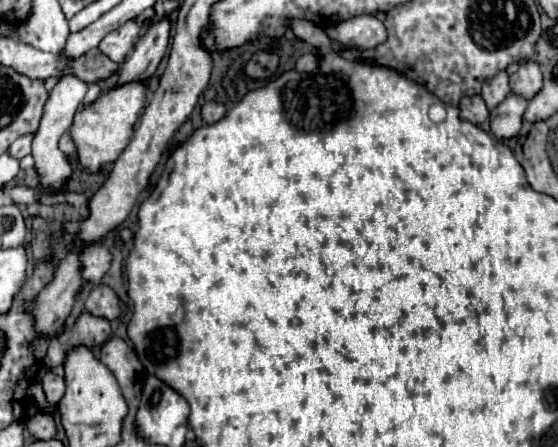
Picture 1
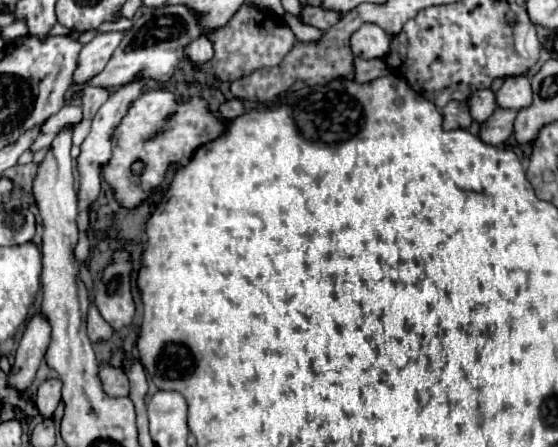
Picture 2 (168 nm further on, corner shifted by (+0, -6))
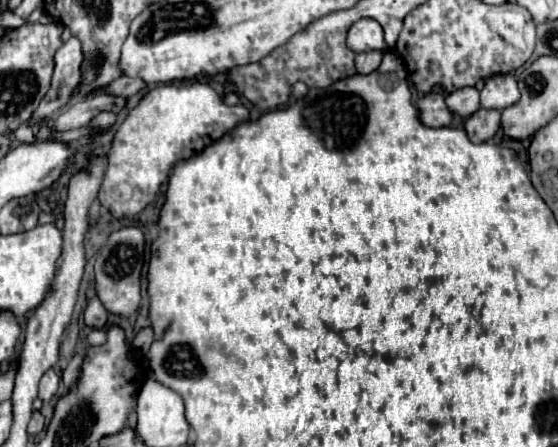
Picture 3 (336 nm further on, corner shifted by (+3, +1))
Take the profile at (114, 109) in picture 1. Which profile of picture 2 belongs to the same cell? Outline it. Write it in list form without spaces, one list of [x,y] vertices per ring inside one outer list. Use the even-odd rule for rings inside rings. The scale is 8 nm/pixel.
[[[148,90],[132,102],[128,114],[112,132],[112,158],[108,166],[104,166],[102,176],[114,188],[116,200],[126,208],[134,208],[146,196],[150,196],[152,188],[162,182],[170,164],[188,162],[198,146],[218,138],[224,128],[226,122],[216,120],[204,100],[192,98],[190,102],[176,102],[174,94],[166,90]],[[138,158],[146,164],[146,170],[140,174],[140,178],[130,172],[130,164]]]

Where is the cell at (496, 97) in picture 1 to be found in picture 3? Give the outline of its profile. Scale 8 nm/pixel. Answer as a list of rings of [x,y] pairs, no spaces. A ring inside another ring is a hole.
[[[463,87],[445,97],[445,103],[451,113],[469,117],[479,109],[479,91],[475,87]]]

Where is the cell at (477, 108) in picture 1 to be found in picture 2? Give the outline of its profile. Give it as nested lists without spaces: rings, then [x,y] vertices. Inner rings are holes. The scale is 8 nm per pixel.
[[[448,102],[442,108],[444,116],[444,128],[454,130],[454,128],[470,128],[472,116],[470,116],[470,106],[466,102]]]

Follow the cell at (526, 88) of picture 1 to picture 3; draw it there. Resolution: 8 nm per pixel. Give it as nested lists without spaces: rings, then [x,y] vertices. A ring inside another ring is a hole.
[[[493,75],[485,81],[481,91],[481,107],[485,109],[505,109],[519,101],[519,89],[515,75]]]

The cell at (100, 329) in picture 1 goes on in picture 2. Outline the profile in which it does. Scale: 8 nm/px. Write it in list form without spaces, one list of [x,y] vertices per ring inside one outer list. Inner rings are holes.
[[[92,304],[88,310],[88,338],[92,342],[102,342],[102,340],[108,340],[110,336],[112,336],[110,324],[100,316],[96,306]]]

